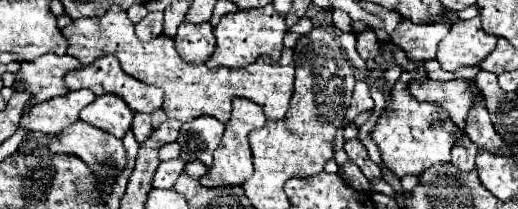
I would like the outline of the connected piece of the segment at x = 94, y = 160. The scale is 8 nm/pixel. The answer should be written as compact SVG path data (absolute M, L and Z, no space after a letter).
M82 121L74 123L74 127L66 127L62 135L50 137L42 133L30 133L28 143L24 145L24 153L32 153L38 147L48 147L50 153L66 153L66 155L80 157L94 171L102 167L104 159L114 159L118 173L122 173L126 165L126 151L122 141Z

